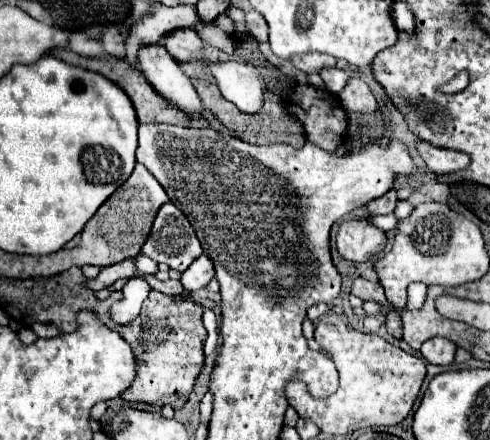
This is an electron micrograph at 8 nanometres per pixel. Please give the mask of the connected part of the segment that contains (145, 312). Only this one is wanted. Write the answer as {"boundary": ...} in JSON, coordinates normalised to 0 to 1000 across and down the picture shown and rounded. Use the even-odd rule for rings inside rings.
{"boundary":[[[310,661],[306,675],[290,693],[290,711],[278,720],[265,739],[233,739],[224,743],[237,752],[273,798],[278,807],[278,857],[269,875],[245,898],[253,911],[290,911],[314,925],[347,920],[355,930],[376,925],[384,911],[384,898],[392,893],[396,866],[412,843],[412,816],[416,816],[416,775],[420,775],[420,748],[412,739],[412,698],[392,684],[355,684],[347,670],[335,670],[327,661]]]}

